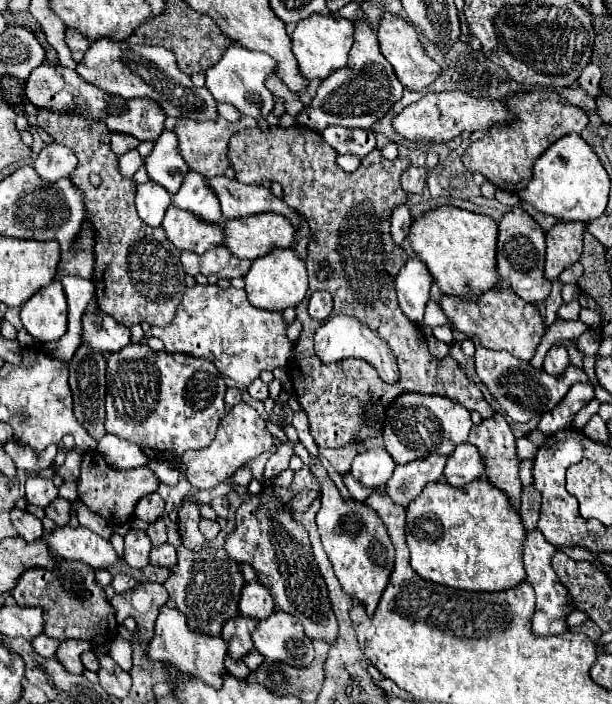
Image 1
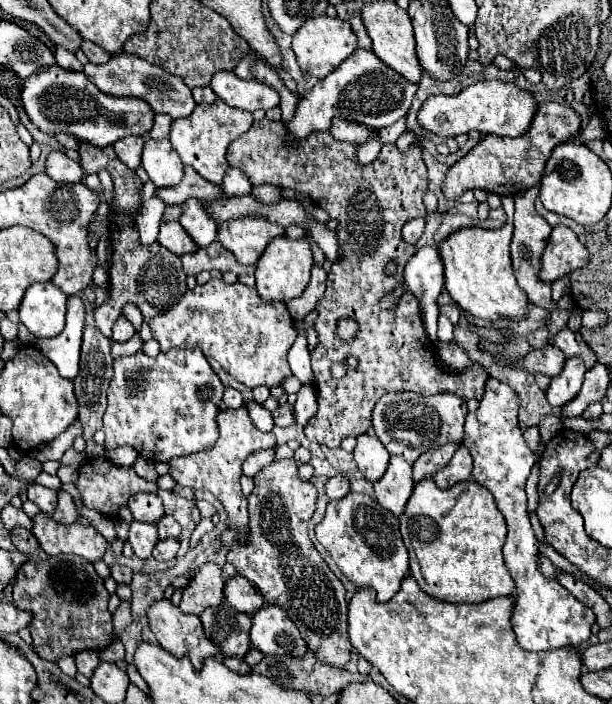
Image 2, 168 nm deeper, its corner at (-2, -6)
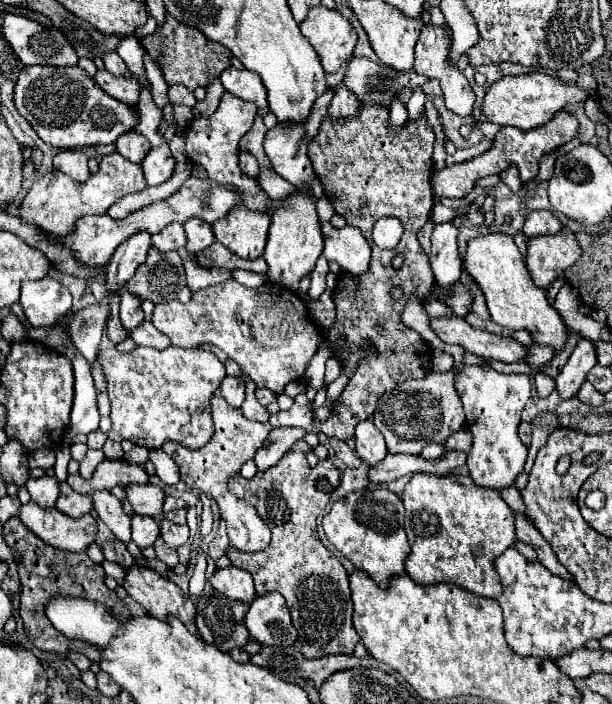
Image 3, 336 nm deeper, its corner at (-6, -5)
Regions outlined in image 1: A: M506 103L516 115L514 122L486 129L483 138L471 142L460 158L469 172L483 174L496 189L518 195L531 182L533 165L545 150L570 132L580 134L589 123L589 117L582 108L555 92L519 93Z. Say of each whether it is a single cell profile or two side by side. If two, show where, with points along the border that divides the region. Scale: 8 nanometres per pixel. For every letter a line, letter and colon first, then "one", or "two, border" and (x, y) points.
A: one

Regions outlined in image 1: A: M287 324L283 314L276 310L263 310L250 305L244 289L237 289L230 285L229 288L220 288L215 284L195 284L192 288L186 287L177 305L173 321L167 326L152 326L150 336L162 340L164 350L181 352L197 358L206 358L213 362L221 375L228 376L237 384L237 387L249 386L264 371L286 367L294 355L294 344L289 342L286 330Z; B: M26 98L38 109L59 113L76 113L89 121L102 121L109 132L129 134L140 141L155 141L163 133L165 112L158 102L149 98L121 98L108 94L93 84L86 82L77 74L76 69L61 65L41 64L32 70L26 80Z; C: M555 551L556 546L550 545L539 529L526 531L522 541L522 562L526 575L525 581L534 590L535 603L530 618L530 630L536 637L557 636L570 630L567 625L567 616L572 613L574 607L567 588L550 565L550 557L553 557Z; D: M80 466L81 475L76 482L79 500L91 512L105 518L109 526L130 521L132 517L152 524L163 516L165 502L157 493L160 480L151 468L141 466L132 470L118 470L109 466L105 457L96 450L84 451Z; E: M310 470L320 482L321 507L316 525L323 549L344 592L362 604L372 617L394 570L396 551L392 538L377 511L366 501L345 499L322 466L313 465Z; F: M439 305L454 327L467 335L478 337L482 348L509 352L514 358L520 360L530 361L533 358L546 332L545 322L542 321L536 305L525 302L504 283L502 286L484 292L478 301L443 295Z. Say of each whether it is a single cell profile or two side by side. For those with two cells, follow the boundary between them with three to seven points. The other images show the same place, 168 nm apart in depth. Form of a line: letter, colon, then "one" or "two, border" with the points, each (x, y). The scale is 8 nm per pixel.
A: one
B: one
C: one
D: two, border (156, 491), (147, 493), (134, 505), (134, 516)
E: one
F: one

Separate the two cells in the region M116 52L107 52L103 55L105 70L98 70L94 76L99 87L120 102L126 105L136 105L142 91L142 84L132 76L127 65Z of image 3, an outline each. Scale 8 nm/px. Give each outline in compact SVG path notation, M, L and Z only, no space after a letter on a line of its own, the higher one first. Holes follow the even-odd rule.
M107 52L103 55L102 59L105 64L105 70L109 71L111 75L116 75L118 77L132 76L132 72L127 69L127 65L117 54L116 52Z
M98 70L94 79L99 84L99 87L113 99L118 99L129 106L137 106L142 91L142 84L139 84L136 77L118 77L111 75L107 70Z

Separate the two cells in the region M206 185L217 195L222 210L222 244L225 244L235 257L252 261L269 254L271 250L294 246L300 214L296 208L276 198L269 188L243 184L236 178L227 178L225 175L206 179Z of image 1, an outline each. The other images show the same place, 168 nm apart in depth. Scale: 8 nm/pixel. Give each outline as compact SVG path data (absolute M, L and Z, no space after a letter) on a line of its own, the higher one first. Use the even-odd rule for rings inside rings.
M225 175L206 179L206 185L217 195L224 220L273 212L288 218L295 230L299 228L301 218L296 208L276 198L265 186L243 184L236 178L227 178Z
M262 212L243 218L224 220L222 229L224 232L222 244L225 244L235 257L249 261L261 258L274 249L290 248L296 241L296 230L289 219L273 212Z

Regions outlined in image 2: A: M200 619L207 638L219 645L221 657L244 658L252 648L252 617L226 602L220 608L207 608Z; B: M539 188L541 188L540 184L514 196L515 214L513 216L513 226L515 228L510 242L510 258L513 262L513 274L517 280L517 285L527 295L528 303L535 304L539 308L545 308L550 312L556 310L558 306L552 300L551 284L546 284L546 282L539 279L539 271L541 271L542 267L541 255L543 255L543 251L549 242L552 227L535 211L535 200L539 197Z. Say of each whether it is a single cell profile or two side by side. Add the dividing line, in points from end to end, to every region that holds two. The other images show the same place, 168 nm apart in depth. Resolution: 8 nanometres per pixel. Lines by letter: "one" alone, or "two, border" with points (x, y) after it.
A: one
B: one

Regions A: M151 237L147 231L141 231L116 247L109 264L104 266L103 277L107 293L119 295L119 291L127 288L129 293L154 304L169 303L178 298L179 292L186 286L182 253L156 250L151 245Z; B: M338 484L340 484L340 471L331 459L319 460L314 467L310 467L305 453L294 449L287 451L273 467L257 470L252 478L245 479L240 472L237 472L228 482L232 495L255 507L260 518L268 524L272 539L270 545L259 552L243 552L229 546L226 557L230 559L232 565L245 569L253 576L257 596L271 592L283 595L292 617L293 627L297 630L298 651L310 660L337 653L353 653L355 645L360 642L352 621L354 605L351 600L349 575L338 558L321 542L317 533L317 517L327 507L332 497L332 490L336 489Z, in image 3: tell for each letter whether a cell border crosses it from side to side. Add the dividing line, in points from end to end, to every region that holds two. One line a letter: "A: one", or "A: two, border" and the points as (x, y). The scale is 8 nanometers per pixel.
A: two, border (151, 245), (148, 248), (145, 260), (135, 270), (126, 283), (126, 287)
B: one

